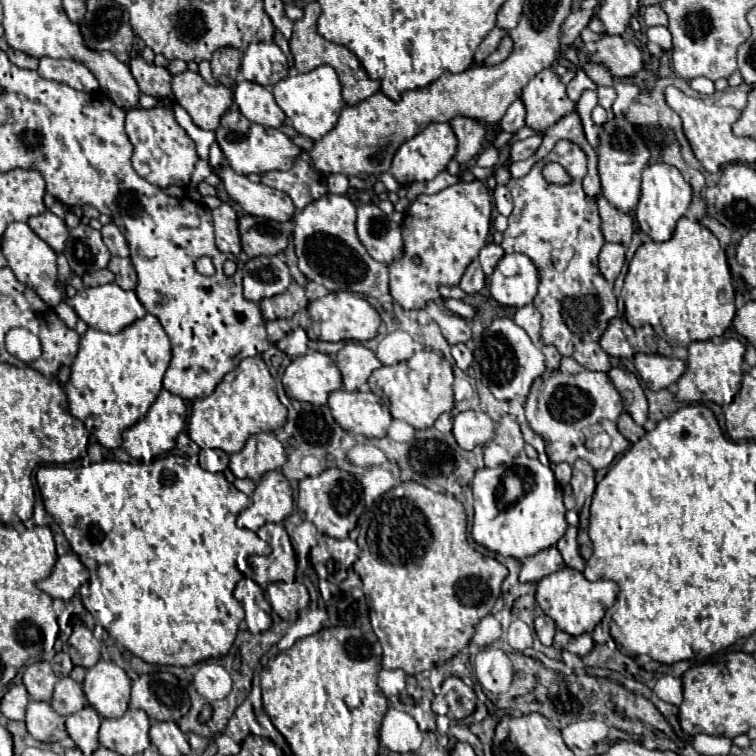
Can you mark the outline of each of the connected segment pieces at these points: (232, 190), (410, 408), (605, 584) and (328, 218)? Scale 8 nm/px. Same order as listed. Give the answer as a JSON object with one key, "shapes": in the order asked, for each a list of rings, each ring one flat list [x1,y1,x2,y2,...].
{"shapes":[[[226,163,212,171,222,179,230,199,236,201,246,213,274,221,290,221,294,217,296,207,286,193,262,183,252,183,248,177,232,171]],[[428,349,418,351,408,361,402,361,390,367,380,367,370,377,372,391,380,391,386,397,392,417,410,423,414,429,432,427,442,413,452,411,453,382,452,365,446,359,442,359,442,355]],[[564,567,552,575,546,575,544,579,538,581,536,589,536,603,540,609,554,619,556,627,568,635,582,635,582,633,592,633,594,627,602,621,604,613,612,603,616,601,620,589,614,581,588,581,580,571,572,567]],[[326,193,294,217,294,245,300,271,330,291,352,291,366,297,388,293,388,265,374,261,356,235,356,207,346,195]]]}

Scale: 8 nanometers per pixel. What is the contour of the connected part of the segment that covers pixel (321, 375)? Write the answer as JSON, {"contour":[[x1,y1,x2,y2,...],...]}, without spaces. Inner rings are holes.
{"contour":[[312,351,286,367,282,383,290,399,326,405,328,395,342,387,342,375,326,353]]}

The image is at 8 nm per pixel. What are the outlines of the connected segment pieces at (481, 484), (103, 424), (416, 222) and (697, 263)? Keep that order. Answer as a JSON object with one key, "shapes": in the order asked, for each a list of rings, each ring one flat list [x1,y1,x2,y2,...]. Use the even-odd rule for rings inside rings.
{"shapes":[[[524,453,512,461,510,467,500,465,494,469,480,469,472,481,474,489,474,527,472,537,478,545,500,553,504,557,526,559,546,547,558,543,566,533,566,507,562,503,562,489,554,479,550,467]],[[152,315,138,319,114,335,88,329,80,337,80,349,72,361,72,373,64,387,70,415,82,419,102,447,120,447,122,431,138,423,162,391,162,377,168,369,170,355,168,335]],[[478,179,470,183,458,181,434,195,418,195,402,221,404,257,390,263,390,295,394,295,394,301,406,311,422,309,428,299,442,303,438,287,458,285,470,261,488,243,490,213,492,197],[412,255,420,257,420,263,414,263]],[[682,217,676,225,672,239,664,243,644,243,634,253,624,279,624,285,618,299,624,299,624,317,632,327,652,325,660,335,676,339,680,345,690,345,692,341,708,341,720,337,732,323,736,315,734,307,736,289,732,285,732,275,726,263,726,253,720,247,718,239,702,227,698,221]]]}

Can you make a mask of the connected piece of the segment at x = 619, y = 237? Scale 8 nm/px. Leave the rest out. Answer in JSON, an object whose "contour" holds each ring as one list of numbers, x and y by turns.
{"contour":[[600,195,598,197,598,211,602,219,602,235,610,243,622,243,628,245,634,233,634,221,628,213,618,211,616,207,610,207,610,203]]}

